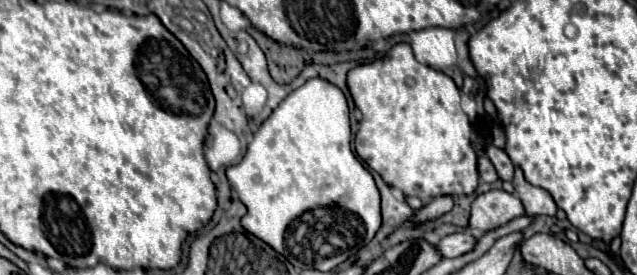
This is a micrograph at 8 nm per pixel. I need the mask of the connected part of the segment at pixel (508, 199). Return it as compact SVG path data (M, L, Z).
M490 189L472 201L472 217L468 227L486 233L520 215L524 215L524 205L514 193Z

